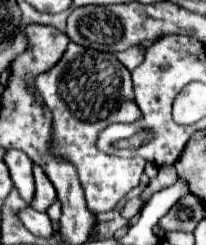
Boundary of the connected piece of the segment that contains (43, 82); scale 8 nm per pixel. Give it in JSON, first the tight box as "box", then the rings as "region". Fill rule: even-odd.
{"box":[36,42,146,214],"region":[[[70,42],[62,60],[50,72],[44,72],[36,78],[36,90],[54,114],[56,150],[62,156],[70,158],[78,168],[88,208],[94,214],[112,210],[134,186],[140,184],[140,176],[146,164],[138,156],[106,156],[96,148],[98,132],[102,132],[102,128],[114,122],[130,124],[142,116],[140,108],[134,102],[130,72],[112,54],[96,52]]]}

